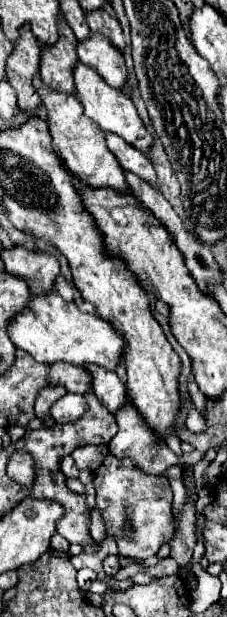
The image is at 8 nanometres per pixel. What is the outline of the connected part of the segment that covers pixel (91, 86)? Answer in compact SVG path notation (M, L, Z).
M76 62L74 70L74 84L76 84L76 96L80 98L82 106L84 106L84 114L94 120L104 132L114 132L118 136L122 136L128 144L132 144L134 148L138 148L140 152L148 152L148 146L152 146L152 136L148 134L148 130L144 128L136 106L132 104L130 96L124 90L112 88L104 82L104 78L100 78L100 74L96 70L92 70L90 66L84 66L82 62Z

